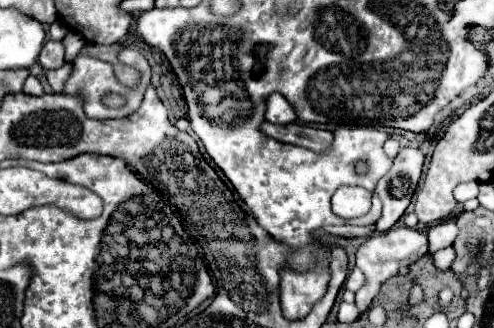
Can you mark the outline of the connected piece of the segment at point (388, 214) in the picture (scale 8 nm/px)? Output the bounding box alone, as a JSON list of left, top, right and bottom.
[373,148,425,232]

